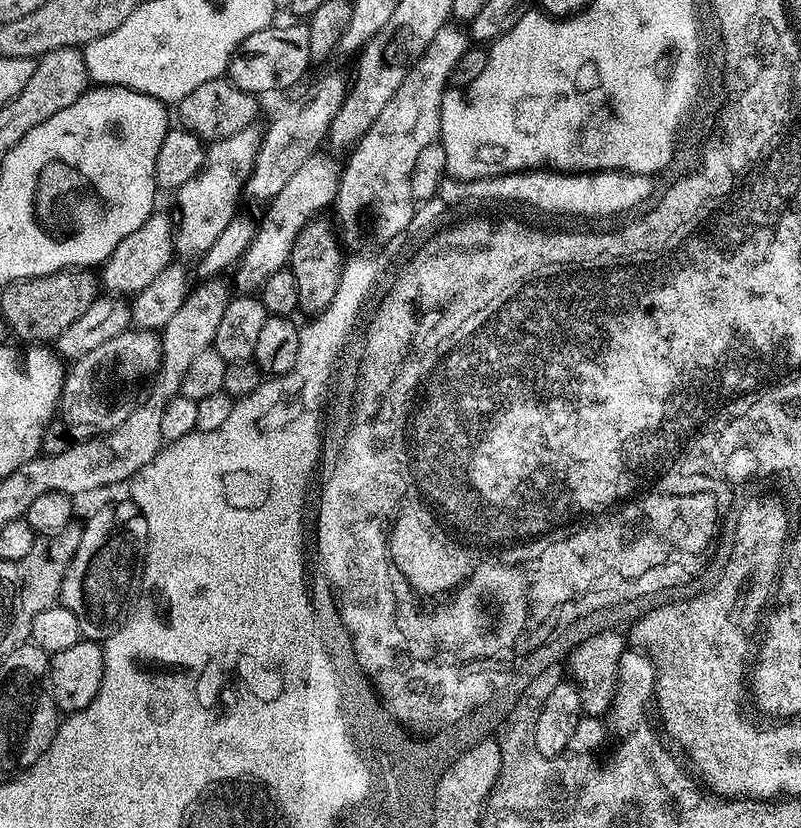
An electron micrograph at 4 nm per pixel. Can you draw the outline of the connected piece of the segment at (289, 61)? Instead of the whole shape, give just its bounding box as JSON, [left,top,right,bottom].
[227,22,310,94]

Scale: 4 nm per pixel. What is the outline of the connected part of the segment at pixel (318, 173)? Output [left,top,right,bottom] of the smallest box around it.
[238,154,342,290]

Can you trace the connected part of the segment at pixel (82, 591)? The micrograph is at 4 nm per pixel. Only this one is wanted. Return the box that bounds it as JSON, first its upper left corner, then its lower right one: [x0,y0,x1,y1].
[59,503,147,642]

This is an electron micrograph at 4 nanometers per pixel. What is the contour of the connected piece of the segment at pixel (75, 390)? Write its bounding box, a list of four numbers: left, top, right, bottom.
[60,328,162,439]

